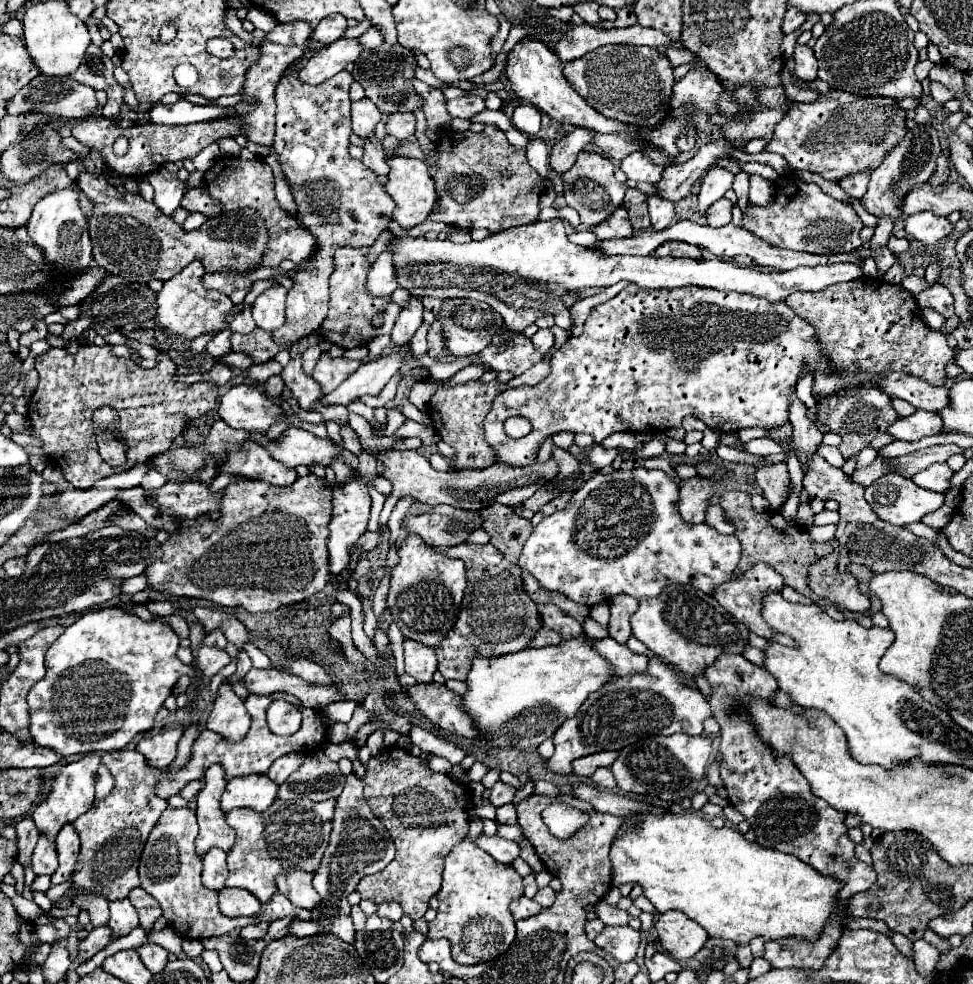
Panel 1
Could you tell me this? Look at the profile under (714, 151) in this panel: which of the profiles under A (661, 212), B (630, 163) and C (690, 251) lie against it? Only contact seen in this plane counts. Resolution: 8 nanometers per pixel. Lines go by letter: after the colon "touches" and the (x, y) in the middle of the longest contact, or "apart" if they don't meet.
A: touches (664, 199)
B: touches (660, 177)
C: apart

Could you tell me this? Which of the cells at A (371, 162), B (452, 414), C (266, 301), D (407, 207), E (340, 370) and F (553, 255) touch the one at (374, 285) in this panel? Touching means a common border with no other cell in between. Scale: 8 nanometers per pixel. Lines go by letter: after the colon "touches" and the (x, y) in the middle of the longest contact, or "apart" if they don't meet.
A: apart
B: apart
C: apart
D: apart
E: apart
F: touches (393, 267)

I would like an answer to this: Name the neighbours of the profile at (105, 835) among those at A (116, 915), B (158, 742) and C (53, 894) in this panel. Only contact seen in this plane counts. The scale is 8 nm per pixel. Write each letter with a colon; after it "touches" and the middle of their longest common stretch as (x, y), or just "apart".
A: touches (118, 899)
B: touches (145, 758)
C: touches (70, 887)

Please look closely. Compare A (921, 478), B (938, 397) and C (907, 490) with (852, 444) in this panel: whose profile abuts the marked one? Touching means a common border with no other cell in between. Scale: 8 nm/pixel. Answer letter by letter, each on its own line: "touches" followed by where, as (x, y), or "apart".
A: apart
B: touches (882, 391)
C: apart

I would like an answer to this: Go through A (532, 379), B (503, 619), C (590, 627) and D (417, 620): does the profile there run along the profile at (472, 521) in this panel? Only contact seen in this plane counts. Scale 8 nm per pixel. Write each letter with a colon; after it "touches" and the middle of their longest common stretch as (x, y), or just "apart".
A: apart
B: touches (450, 546)
C: apart
D: touches (422, 538)

